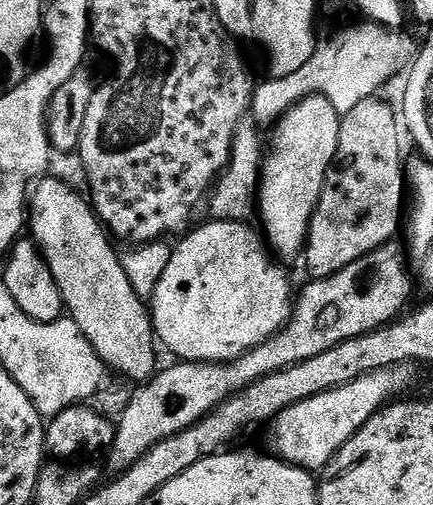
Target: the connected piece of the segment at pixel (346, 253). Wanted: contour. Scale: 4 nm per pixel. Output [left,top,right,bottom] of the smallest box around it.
[303,96,407,279]

